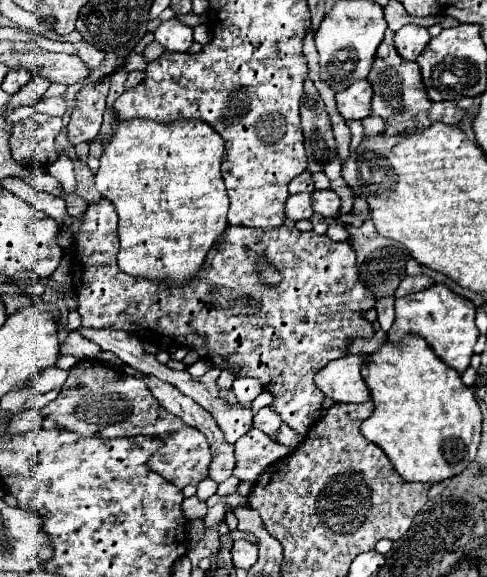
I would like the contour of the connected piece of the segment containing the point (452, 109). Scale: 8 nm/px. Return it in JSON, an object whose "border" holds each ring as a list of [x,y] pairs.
{"border":[[[387,30],[381,46],[377,48],[373,68],[369,72],[369,82],[373,86],[373,102],[371,102],[371,116],[381,116],[385,122],[383,136],[395,136],[395,134],[415,134],[427,130],[435,122],[443,122],[449,126],[459,126],[465,110],[457,106],[457,102],[433,102],[429,100],[423,78],[417,62],[403,60],[393,46],[393,32]]]}

